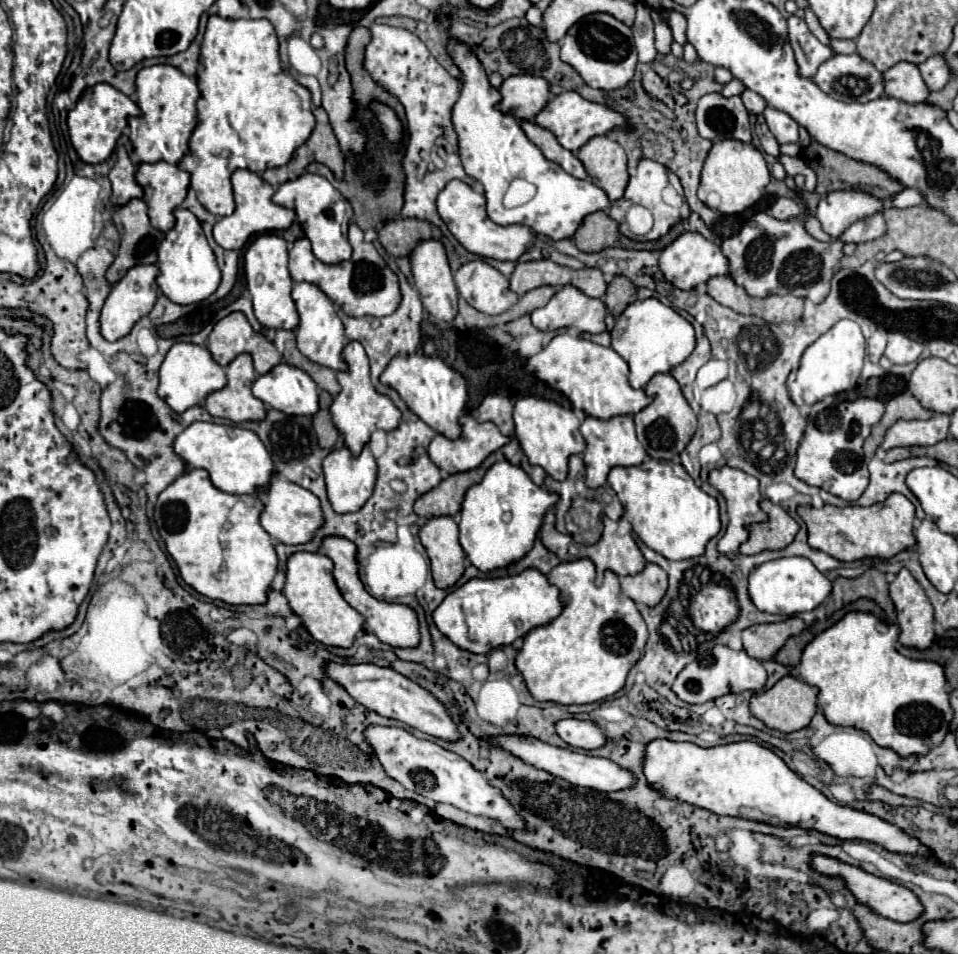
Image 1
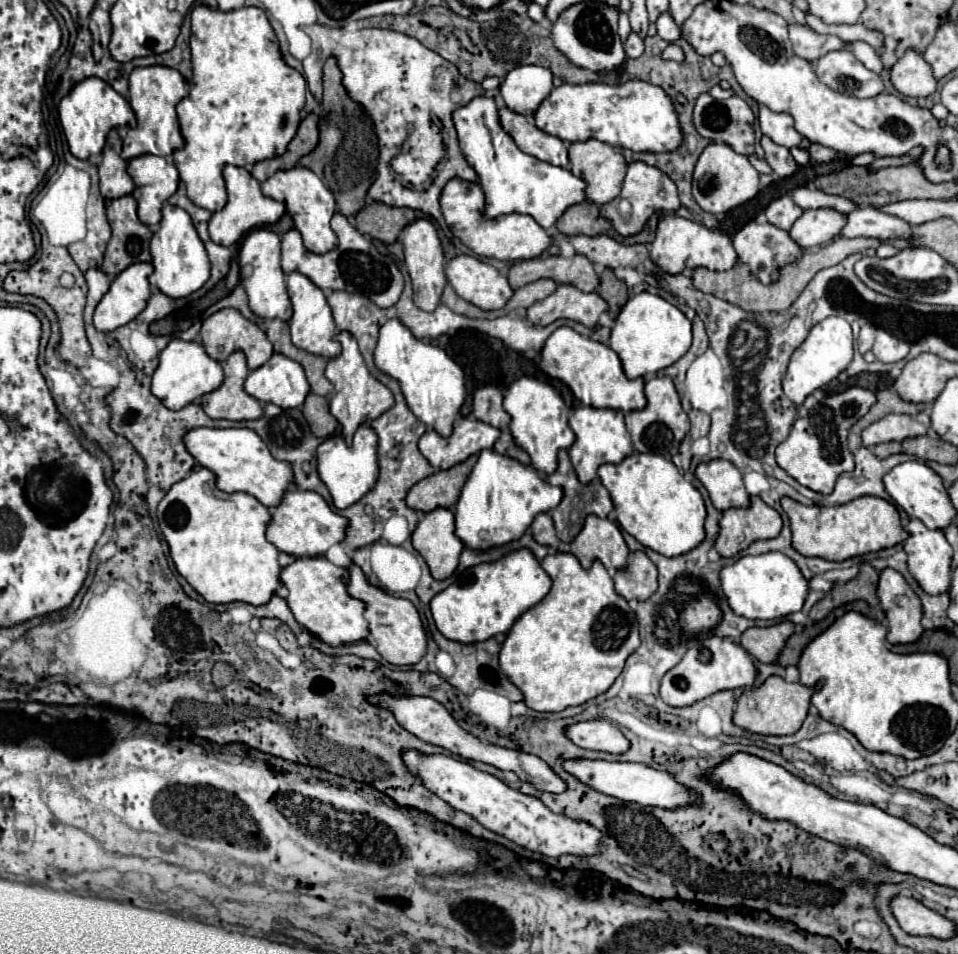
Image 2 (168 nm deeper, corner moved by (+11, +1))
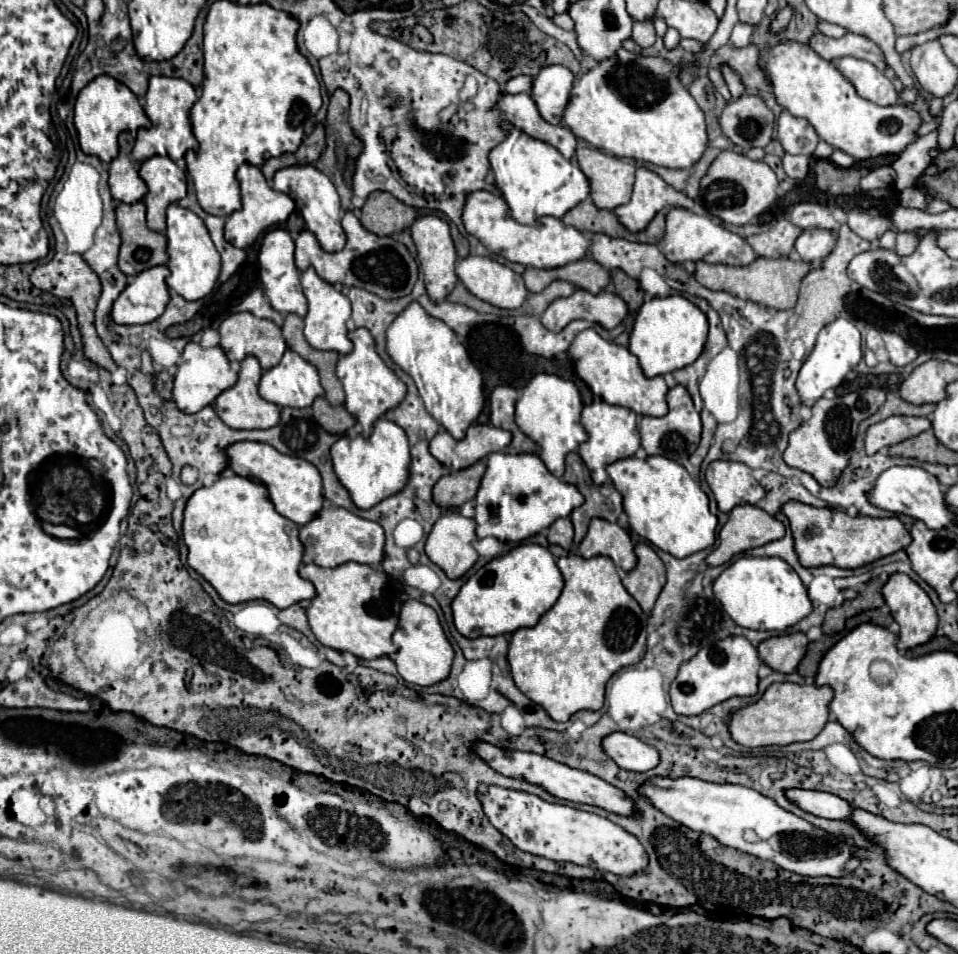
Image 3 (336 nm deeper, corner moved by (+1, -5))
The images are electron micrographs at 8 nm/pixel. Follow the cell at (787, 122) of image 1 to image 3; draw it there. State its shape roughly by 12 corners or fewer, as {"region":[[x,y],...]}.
{"region":[[790,111],[778,117],[786,153],[812,155],[820,137]]}

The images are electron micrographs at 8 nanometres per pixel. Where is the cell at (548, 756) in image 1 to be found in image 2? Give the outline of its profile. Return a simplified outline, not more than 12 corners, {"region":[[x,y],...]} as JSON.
{"region":[[564,759],[564,771],[620,801],[654,807],[696,797],[642,763]]}

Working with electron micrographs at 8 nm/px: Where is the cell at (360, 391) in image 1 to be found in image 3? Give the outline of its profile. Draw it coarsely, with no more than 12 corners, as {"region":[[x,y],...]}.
{"region":[[348,333],[354,349],[338,359],[346,409],[368,437],[406,395],[376,353],[374,337]]}

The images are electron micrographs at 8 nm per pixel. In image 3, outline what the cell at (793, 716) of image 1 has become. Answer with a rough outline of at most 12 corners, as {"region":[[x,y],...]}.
{"region":[[772,683],[730,715],[744,747],[814,739],[830,687]]}

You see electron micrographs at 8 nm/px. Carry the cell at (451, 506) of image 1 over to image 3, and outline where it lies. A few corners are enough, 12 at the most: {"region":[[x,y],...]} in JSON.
{"region":[[486,463],[440,477],[436,505],[460,507],[474,499]]}

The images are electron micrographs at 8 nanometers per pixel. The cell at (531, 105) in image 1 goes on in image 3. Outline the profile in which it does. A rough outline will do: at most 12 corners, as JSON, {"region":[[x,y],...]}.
{"region":[[544,67],[532,85],[540,115],[560,125],[574,75]]}

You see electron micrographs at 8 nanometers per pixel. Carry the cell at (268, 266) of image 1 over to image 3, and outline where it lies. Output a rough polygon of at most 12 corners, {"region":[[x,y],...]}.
{"region":[[272,229],[260,247],[260,279],[280,313],[306,315],[294,241]]}

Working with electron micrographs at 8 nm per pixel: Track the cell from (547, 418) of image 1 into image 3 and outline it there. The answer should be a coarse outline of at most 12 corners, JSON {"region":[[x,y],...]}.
{"region":[[538,373],[516,403],[518,427],[552,475],[588,437],[578,387]]}

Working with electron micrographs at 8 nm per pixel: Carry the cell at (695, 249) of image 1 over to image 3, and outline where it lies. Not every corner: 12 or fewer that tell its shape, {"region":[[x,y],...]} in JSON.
{"region":[[684,207],[666,215],[660,251],[672,263],[748,265],[736,233]]}

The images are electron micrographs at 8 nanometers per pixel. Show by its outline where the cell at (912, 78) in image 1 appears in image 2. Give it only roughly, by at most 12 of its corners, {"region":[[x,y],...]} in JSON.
{"region":[[912,49],[890,69],[890,83],[906,97],[928,97],[936,81]]}

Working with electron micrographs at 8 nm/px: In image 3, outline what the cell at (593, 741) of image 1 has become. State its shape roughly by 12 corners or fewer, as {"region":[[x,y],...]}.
{"region":[[628,733],[602,743],[626,771],[650,771],[660,763],[652,745]]}

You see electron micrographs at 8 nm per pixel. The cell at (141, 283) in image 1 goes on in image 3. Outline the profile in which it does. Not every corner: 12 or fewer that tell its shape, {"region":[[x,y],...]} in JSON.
{"region":[[170,271],[132,277],[112,307],[128,325],[158,319],[170,301]]}

